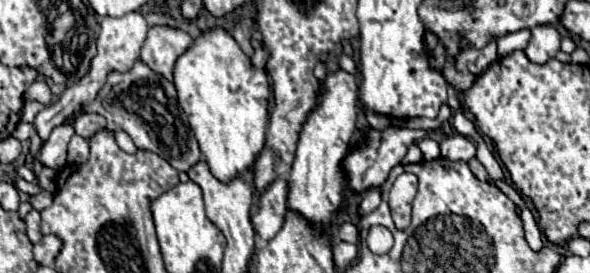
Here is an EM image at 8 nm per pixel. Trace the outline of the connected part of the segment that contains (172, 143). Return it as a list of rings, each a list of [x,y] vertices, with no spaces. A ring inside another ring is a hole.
[[[136,62],[134,68],[126,74],[112,72],[106,80],[106,86],[98,92],[96,100],[88,106],[82,106],[86,112],[98,112],[108,120],[108,130],[124,130],[132,136],[136,148],[148,150],[164,158],[178,172],[188,172],[202,154],[198,142],[190,130],[184,110],[180,110],[176,100],[176,88],[172,82],[152,72],[144,62]],[[112,78],[120,78],[118,84],[110,84]]]

